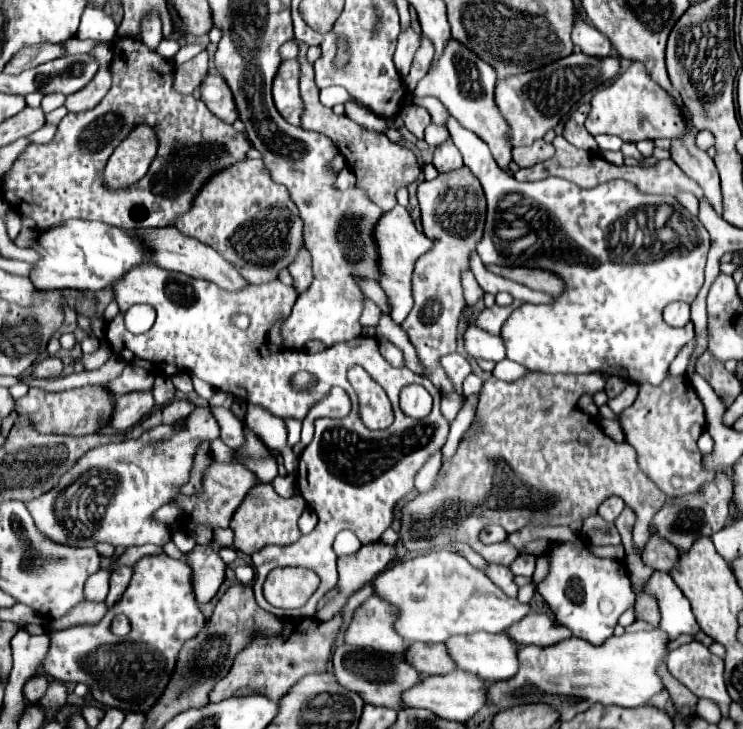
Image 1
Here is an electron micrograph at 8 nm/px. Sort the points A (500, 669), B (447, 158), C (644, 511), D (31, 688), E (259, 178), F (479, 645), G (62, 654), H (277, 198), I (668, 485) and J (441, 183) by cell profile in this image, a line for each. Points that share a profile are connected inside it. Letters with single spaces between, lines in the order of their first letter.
A F
B
C
D
E H
G
I
J

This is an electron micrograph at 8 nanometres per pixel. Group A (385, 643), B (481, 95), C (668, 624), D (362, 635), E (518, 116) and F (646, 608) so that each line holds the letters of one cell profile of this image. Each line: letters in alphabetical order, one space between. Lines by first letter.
A D
B
C
E
F

